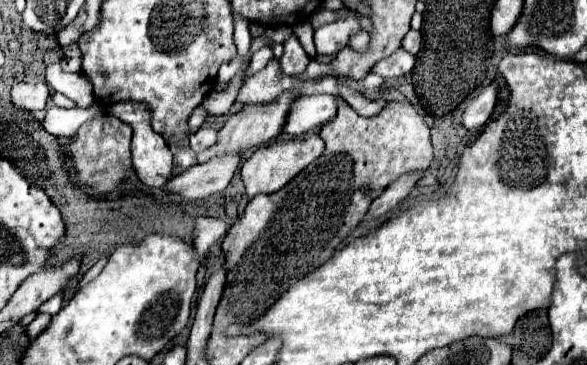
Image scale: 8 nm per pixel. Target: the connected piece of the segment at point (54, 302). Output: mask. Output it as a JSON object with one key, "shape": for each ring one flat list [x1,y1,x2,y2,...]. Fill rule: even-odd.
{"shape":[[56,294,54,298,50,298,48,302,44,302,38,310,36,310,36,314,56,314,58,310,62,308,62,294]]}

